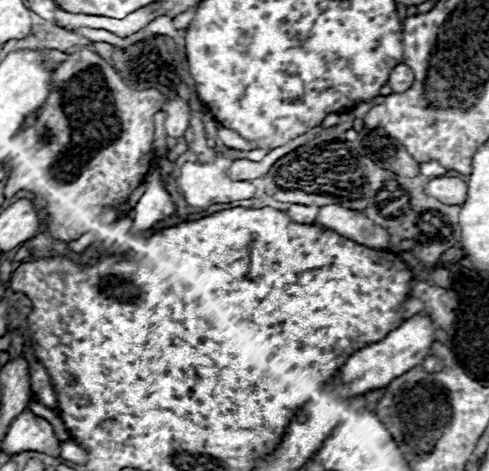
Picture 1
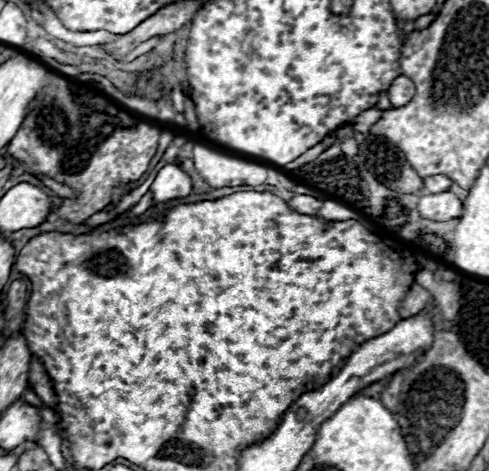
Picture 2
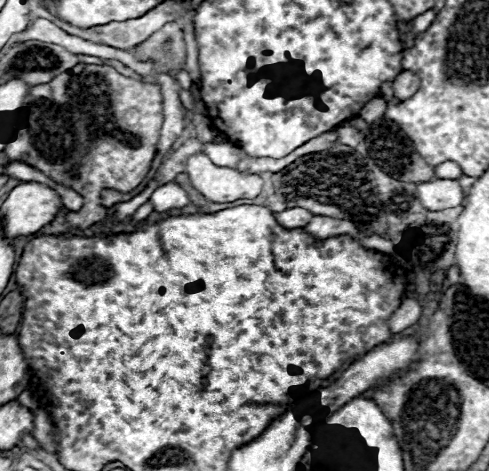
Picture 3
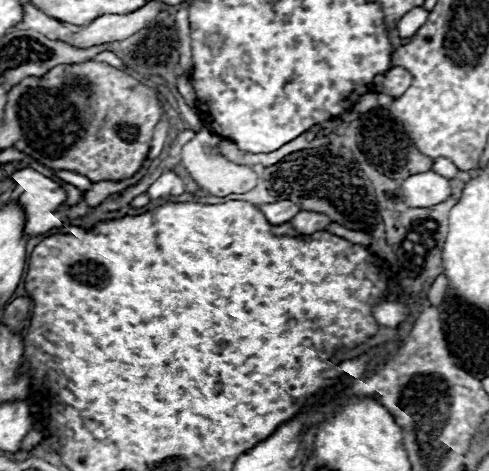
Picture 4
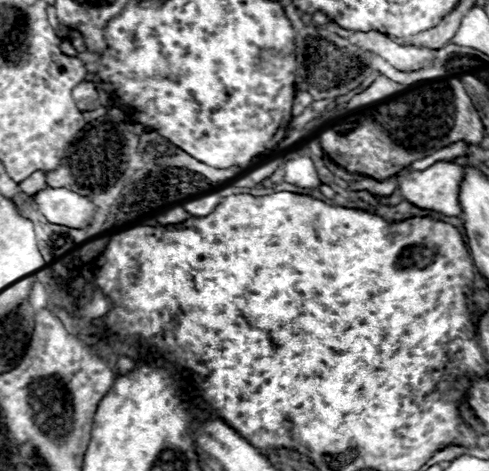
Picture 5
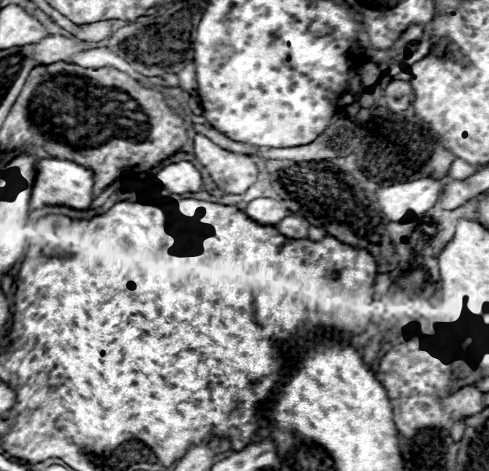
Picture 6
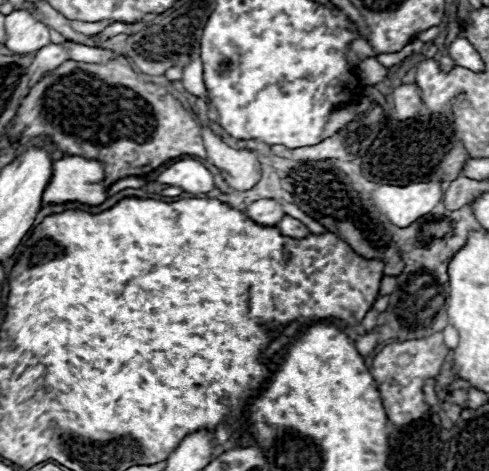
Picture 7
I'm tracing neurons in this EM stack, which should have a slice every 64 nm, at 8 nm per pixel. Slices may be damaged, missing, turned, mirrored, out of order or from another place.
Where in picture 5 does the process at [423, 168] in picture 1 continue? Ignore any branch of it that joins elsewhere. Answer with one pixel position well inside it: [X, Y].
[35, 183]

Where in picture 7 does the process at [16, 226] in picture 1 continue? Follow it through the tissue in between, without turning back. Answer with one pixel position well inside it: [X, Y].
[75, 179]

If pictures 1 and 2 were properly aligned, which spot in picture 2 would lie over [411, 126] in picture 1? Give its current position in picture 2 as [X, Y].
[411, 139]

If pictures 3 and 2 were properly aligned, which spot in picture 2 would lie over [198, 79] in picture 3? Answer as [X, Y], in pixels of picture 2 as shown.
[192, 94]

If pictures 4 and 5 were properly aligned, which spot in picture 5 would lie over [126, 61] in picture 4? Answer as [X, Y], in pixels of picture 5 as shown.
[359, 80]

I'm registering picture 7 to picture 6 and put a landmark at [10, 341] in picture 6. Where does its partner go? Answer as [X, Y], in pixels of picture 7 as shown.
[4, 340]

